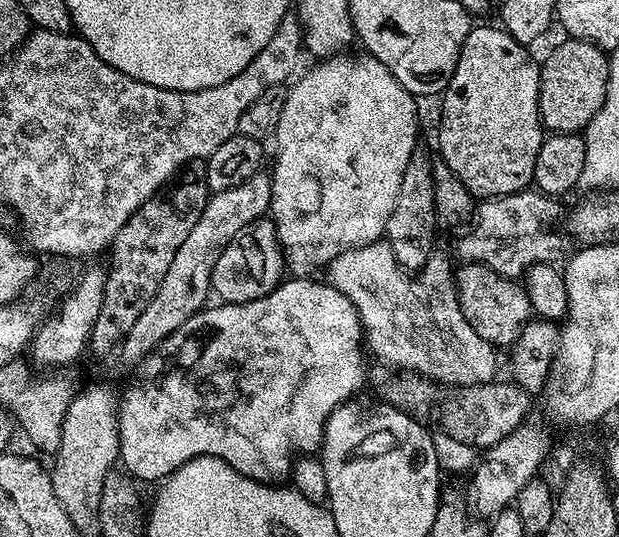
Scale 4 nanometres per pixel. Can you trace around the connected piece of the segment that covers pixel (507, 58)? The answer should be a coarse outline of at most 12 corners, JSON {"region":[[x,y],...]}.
{"region":[[473,26],[442,92],[439,158],[473,197],[532,183],[540,69]]}

